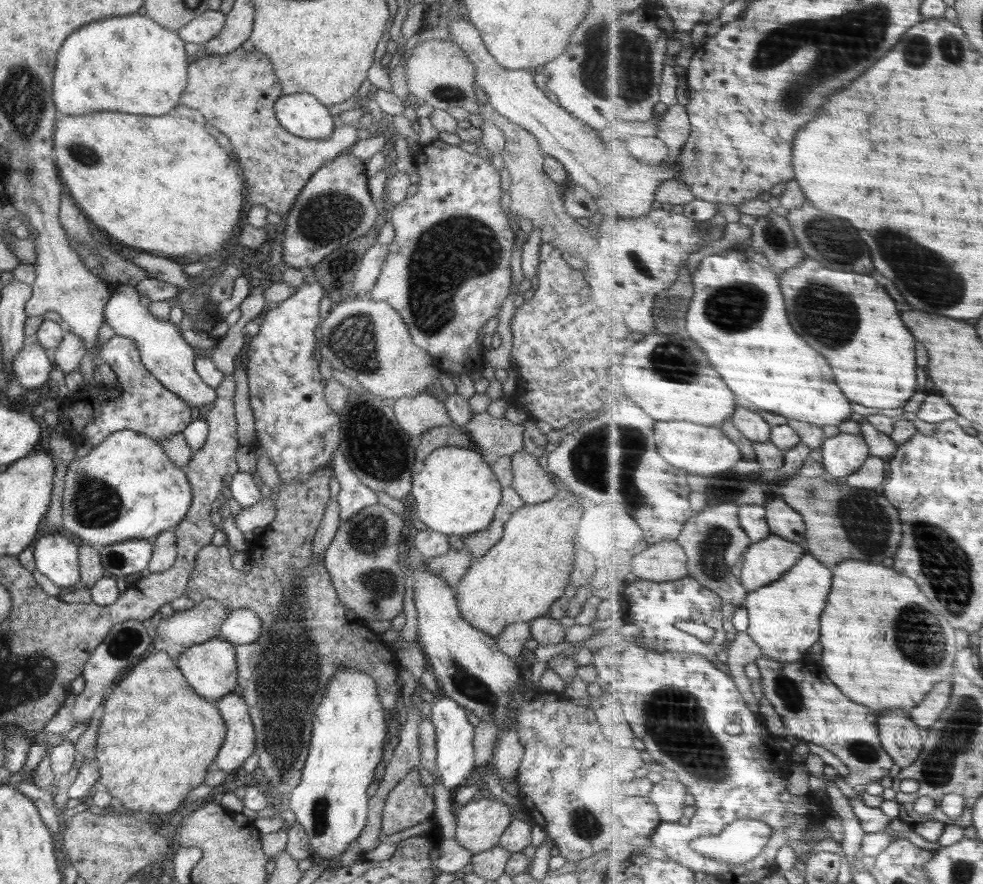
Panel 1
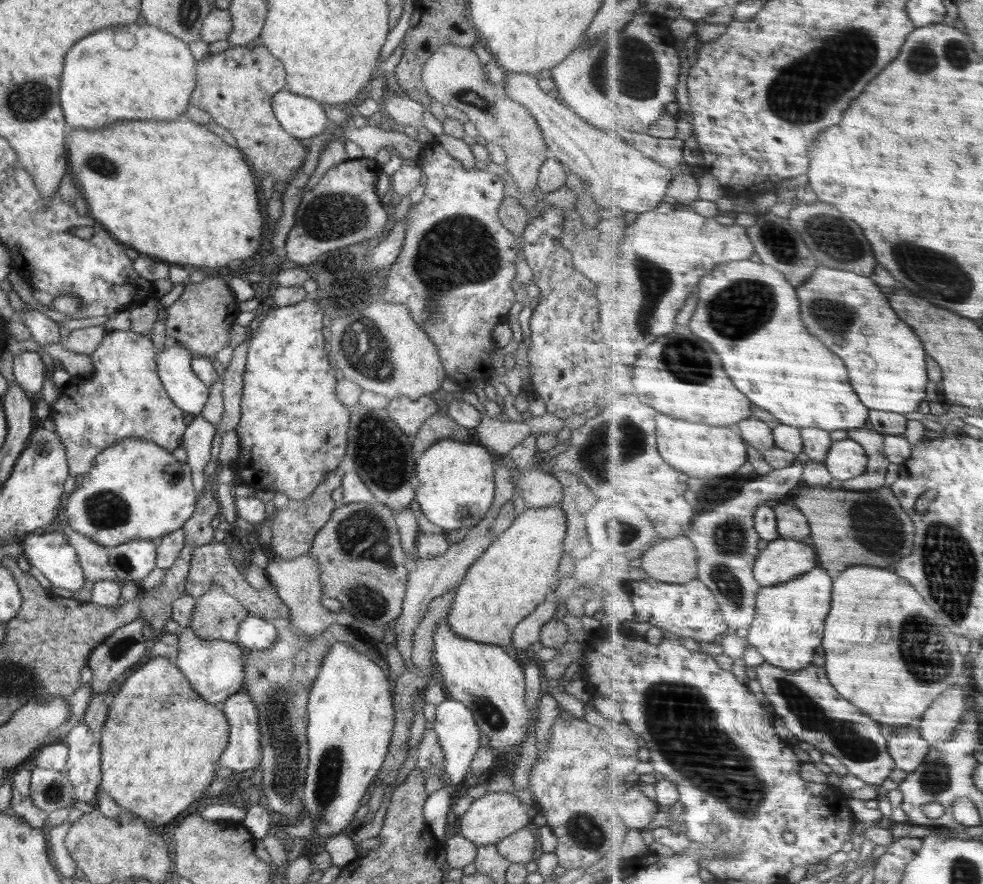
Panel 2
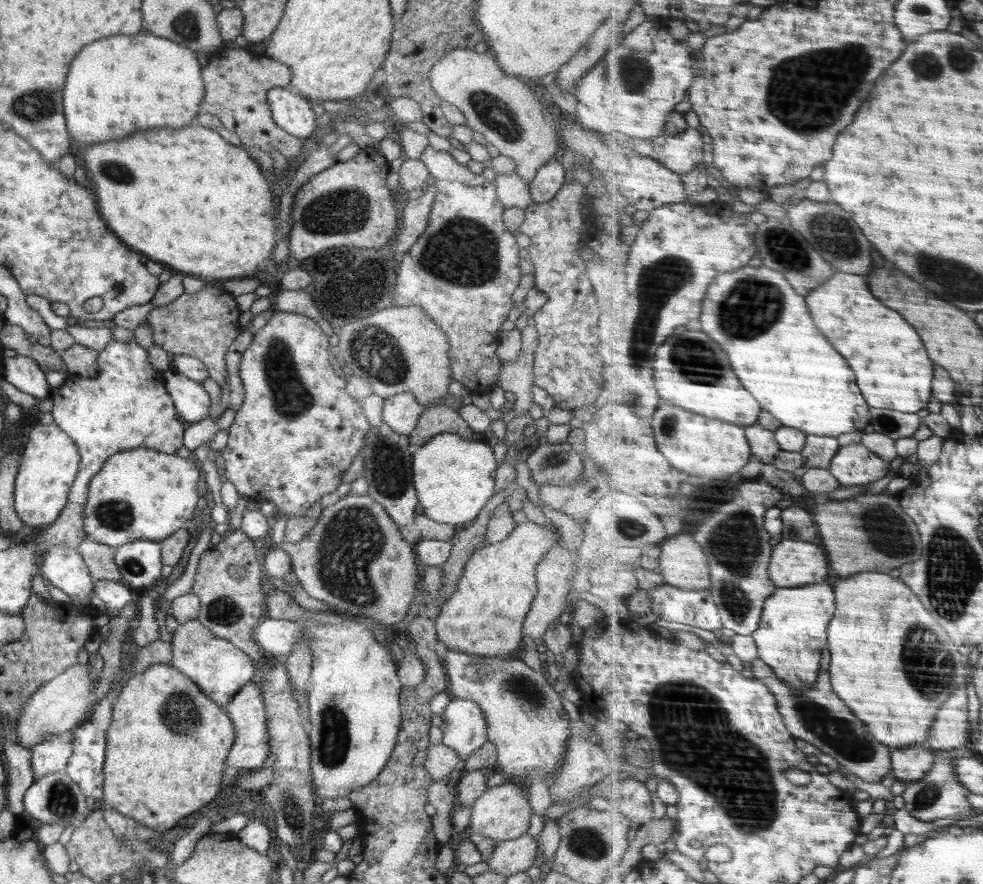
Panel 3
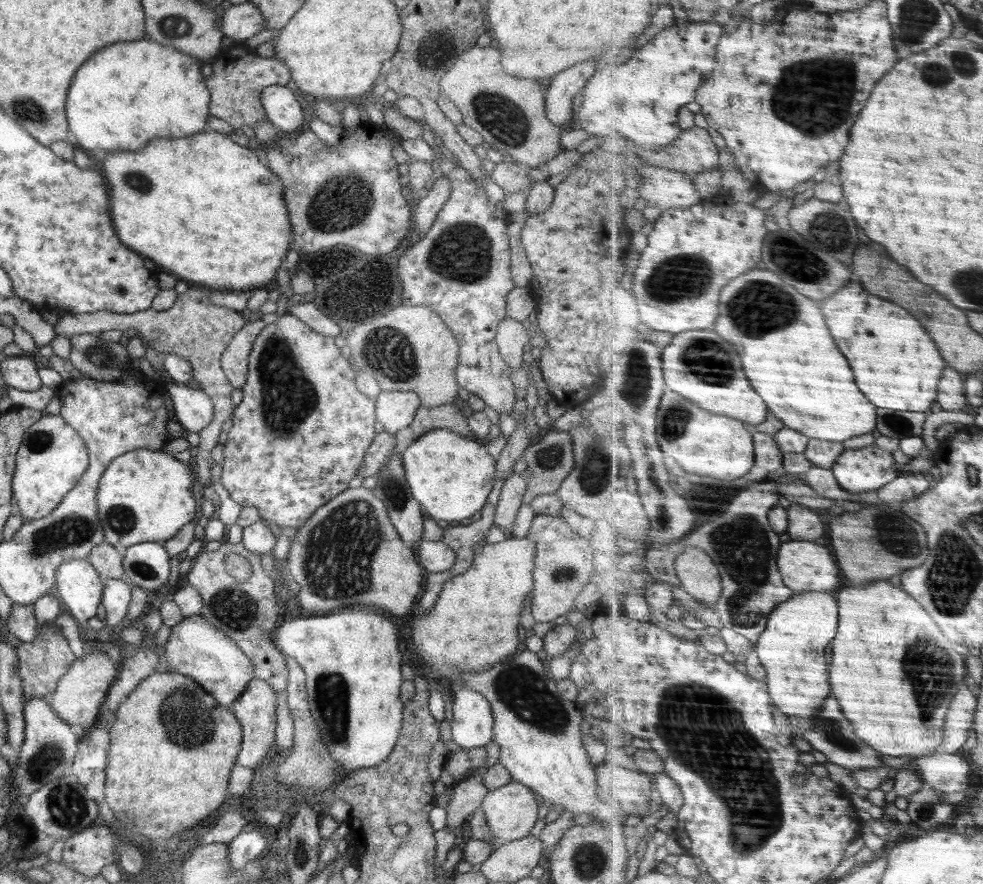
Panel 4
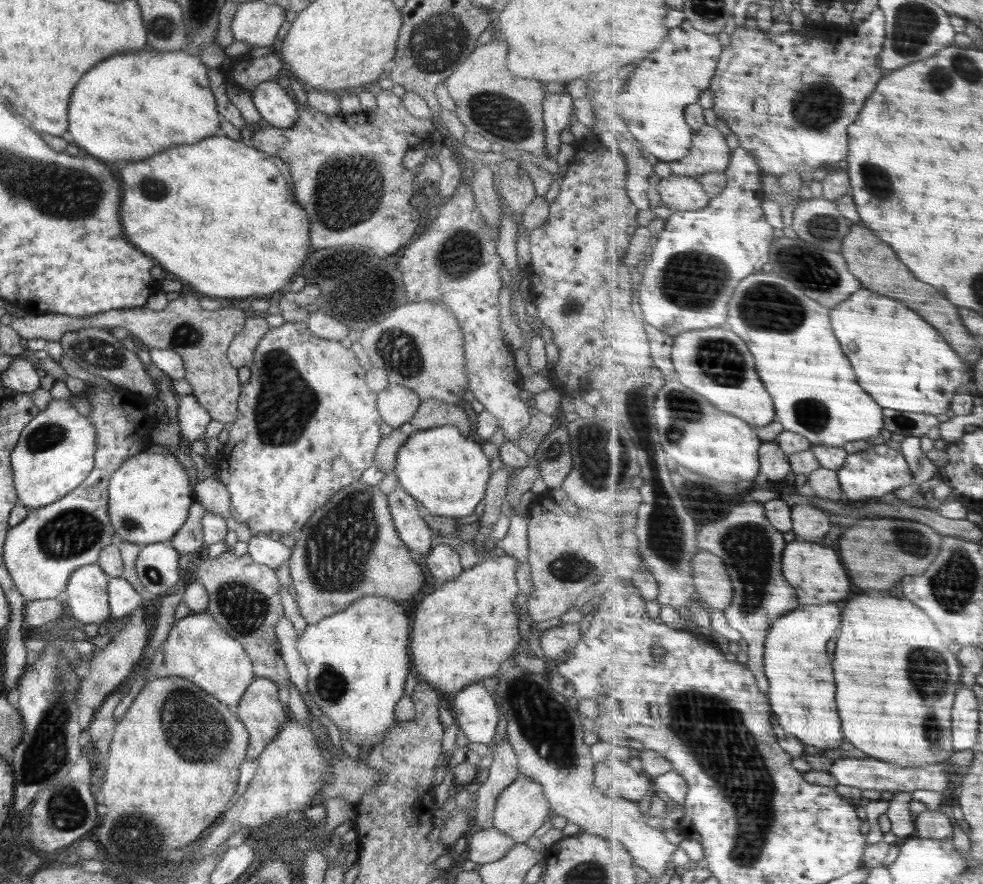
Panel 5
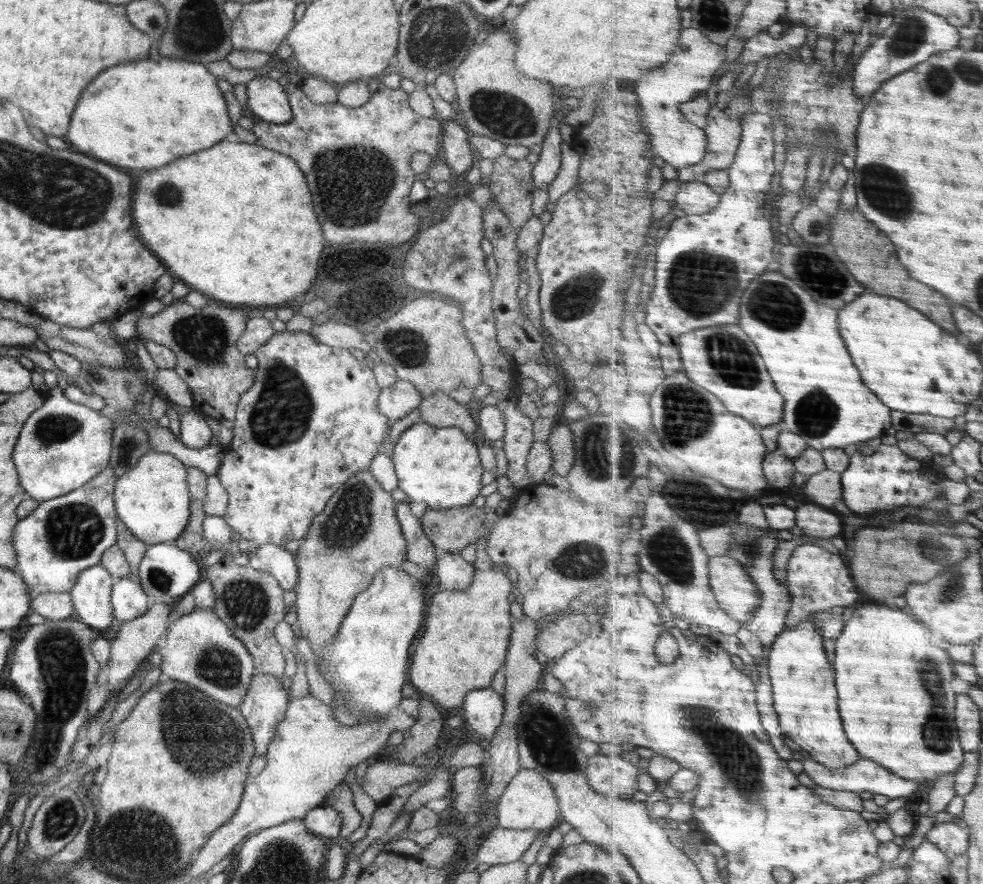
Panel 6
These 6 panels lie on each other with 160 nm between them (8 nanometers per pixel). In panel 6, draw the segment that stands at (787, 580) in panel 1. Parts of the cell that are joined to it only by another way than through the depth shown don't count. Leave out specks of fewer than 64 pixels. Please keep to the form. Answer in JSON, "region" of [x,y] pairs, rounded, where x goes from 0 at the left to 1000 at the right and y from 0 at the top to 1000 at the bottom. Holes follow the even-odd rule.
{"region":[[[826,696],[820,704],[792,717],[783,739],[783,760],[788,801],[800,830],[816,847],[823,850],[828,860],[848,871],[857,871],[871,864],[877,853],[861,830],[852,796],[855,790],[850,778],[850,758],[846,756],[842,738],[839,718]]]}

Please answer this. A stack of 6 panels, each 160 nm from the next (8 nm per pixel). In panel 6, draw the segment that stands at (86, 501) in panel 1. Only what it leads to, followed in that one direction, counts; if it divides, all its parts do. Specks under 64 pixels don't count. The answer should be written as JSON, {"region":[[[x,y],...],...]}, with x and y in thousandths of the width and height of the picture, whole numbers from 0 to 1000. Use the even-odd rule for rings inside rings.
{"region":[[[157,510],[146,514],[134,532],[118,543],[115,563],[120,586],[151,617],[175,614],[189,597],[194,580],[189,537],[190,529],[175,514]]]}

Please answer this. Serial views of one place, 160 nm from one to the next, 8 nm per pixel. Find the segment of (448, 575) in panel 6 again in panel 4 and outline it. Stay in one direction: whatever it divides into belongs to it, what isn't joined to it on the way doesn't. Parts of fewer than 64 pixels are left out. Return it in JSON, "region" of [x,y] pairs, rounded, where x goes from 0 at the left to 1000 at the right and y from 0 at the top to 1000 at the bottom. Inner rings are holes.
{"region":[[[429,611],[425,629],[431,647],[447,649],[460,644],[464,637],[463,626],[450,611]]]}

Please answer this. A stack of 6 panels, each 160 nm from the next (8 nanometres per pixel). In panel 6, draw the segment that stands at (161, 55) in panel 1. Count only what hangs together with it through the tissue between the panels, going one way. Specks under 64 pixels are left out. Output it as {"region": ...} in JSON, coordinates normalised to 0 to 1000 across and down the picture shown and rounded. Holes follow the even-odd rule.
{"region":[[[157,63],[114,75],[85,102],[66,153],[67,161],[71,161],[77,172],[85,172],[114,188],[159,192],[173,186],[177,179],[210,170],[237,149],[228,107],[211,74],[171,66],[157,70],[155,66]]]}

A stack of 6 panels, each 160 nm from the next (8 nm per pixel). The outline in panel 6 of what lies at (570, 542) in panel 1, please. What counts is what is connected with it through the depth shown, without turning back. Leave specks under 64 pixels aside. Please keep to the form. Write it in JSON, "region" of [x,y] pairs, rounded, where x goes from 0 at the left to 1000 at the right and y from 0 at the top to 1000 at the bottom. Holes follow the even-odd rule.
{"region":[[[483,645],[474,667],[450,666],[435,686],[433,713],[421,733],[415,769],[425,783],[448,801],[470,800],[478,781],[498,777],[503,762],[514,750],[521,715],[519,674],[521,657],[512,646]]]}

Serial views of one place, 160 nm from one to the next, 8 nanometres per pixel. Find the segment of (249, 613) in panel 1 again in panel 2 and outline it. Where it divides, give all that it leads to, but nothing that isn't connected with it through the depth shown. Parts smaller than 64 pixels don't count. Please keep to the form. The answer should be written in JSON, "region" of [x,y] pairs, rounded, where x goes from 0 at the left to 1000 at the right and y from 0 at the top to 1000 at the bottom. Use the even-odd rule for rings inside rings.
{"region":[[[252,696],[242,709],[242,729],[249,735],[270,735],[283,722],[281,709],[262,696]]]}

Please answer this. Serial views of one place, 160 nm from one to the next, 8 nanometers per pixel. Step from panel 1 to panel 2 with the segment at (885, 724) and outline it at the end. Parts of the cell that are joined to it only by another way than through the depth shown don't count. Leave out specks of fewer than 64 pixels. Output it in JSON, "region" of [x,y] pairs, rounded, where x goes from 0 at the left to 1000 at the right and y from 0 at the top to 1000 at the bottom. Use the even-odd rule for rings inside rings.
{"region":[[[921,824],[903,836],[905,851],[913,859],[913,869],[924,876],[940,864],[948,845],[936,824]]]}

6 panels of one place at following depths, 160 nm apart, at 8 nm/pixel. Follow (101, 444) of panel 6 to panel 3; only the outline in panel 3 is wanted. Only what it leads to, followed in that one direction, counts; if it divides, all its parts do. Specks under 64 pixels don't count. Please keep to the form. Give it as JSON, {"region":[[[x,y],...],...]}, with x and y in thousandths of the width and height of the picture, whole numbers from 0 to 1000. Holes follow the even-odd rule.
{"region":[[[39,480],[21,511],[14,552],[14,572],[27,601],[49,596],[68,571],[68,561],[80,533],[81,516],[75,500],[57,480]]]}

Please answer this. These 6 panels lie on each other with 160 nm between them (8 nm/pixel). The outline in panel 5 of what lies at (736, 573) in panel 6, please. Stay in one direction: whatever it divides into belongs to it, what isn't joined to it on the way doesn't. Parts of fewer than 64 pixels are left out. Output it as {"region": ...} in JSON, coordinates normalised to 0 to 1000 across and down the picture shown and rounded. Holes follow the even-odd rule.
{"region":[[[712,622],[704,638],[714,678],[726,688],[741,690],[748,678],[748,663],[738,633],[722,622]]]}

